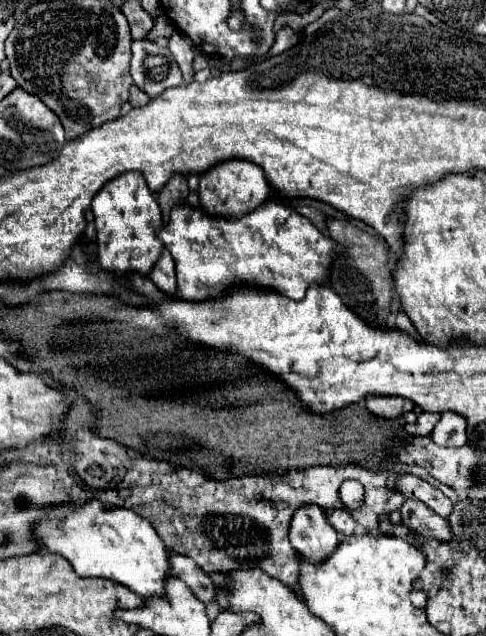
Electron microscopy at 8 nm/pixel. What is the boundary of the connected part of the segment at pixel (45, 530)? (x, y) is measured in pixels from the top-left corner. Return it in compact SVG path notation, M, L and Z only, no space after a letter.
M89 500L85 508L49 508L37 534L41 546L65 556L79 576L109 578L143 598L165 594L165 580L171 576L169 550L151 522L129 508L107 508L99 500Z

